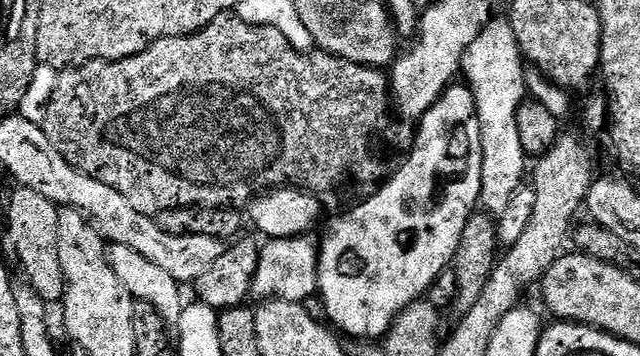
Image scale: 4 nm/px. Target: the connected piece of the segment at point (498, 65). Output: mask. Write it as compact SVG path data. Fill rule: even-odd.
M496 20L490 21L488 24L481 27L481 31L475 40L465 52L465 57L461 60L461 70L463 71L463 78L465 74L464 81L467 83L469 90L475 96L475 104L477 105L477 115L479 116L479 124L481 125L481 143L483 144L483 180L481 181L481 200L480 205L484 207L490 215L499 216L507 208L507 204L511 200L511 196L515 191L517 191L523 185L524 176L527 174L527 166L525 170L525 158L527 159L527 151L525 146L519 140L519 124L517 123L517 114L521 111L521 107L527 98L527 91L525 89L525 71L527 69L527 62L521 53L519 44L515 40L515 32L511 28L511 24L507 20L501 20L501 22L496 22Z

